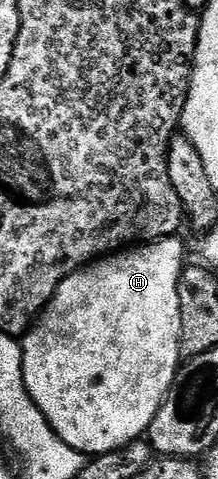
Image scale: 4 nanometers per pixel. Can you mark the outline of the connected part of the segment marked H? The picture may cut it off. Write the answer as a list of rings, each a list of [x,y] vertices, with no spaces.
[[[177,236],[164,237],[160,241],[148,241],[133,247],[126,247],[119,252],[99,257],[97,261],[92,261],[83,269],[78,269],[72,275],[68,275],[60,283],[60,287],[56,287],[46,308],[38,314],[38,320],[21,338],[24,383],[28,387],[28,395],[32,395],[36,407],[40,407],[40,411],[46,416],[48,423],[56,431],[56,435],[64,439],[68,447],[87,455],[116,451],[116,447],[124,447],[129,441],[139,440],[149,430],[156,411],[162,406],[162,400],[165,399],[166,392],[170,390],[180,364],[178,344],[182,338],[182,324],[180,323],[178,280],[184,268],[184,260],[182,261],[182,245],[178,240]]]

